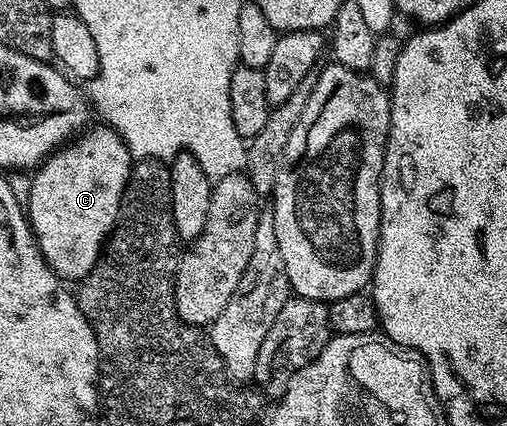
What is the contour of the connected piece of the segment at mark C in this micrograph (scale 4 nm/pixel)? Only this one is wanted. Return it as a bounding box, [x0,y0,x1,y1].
[25,125,133,281]

